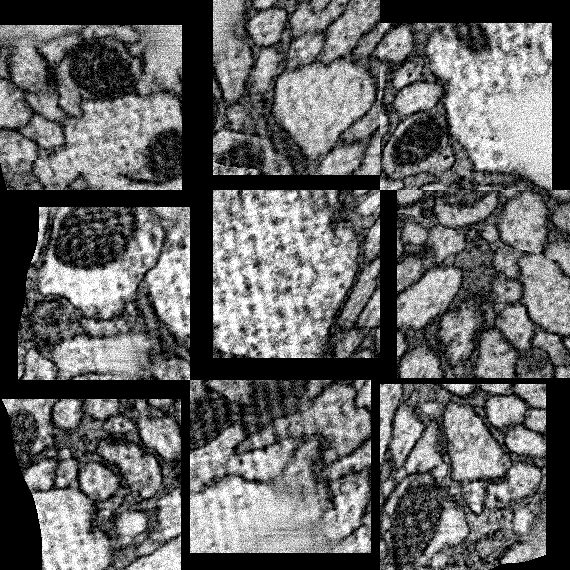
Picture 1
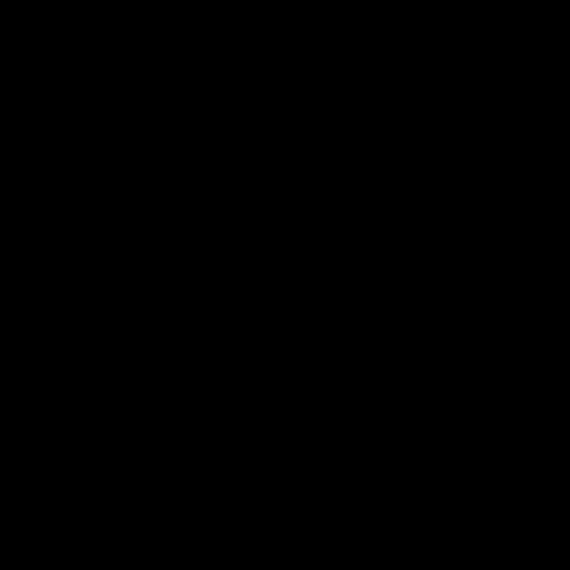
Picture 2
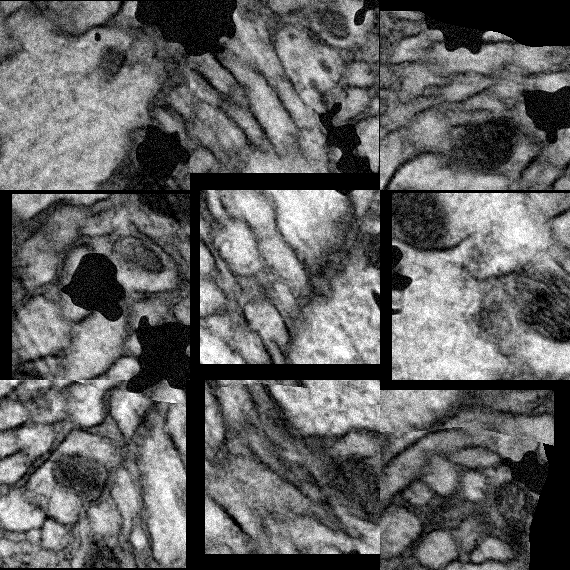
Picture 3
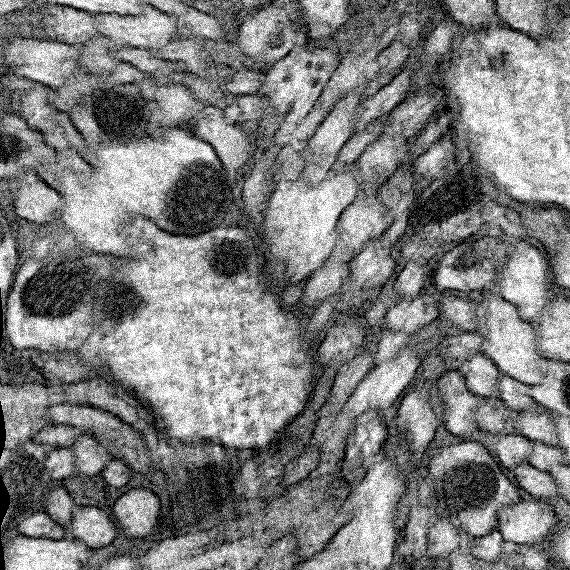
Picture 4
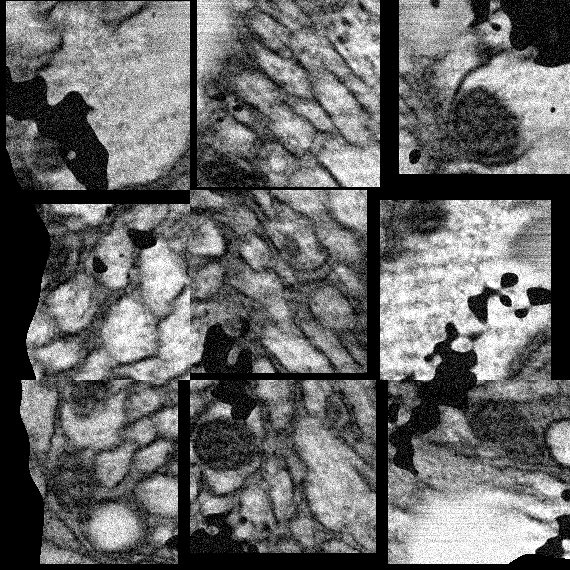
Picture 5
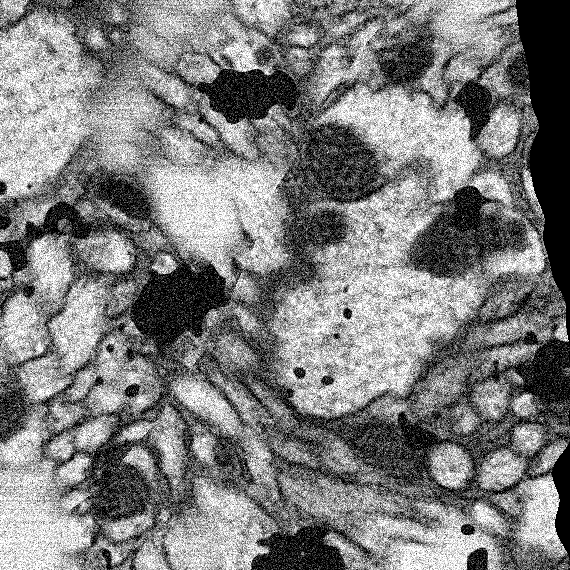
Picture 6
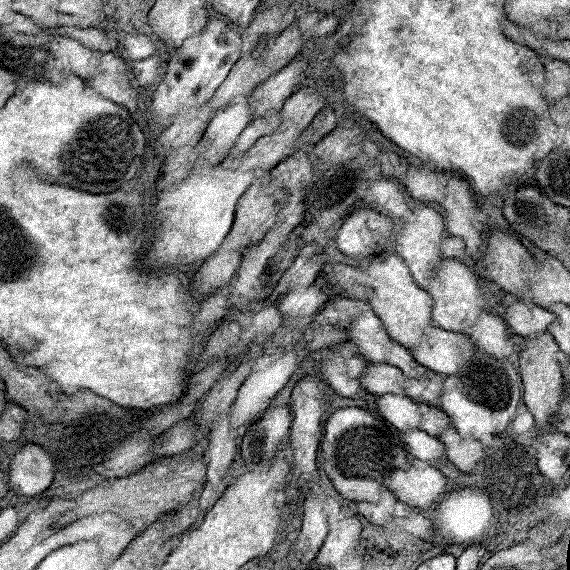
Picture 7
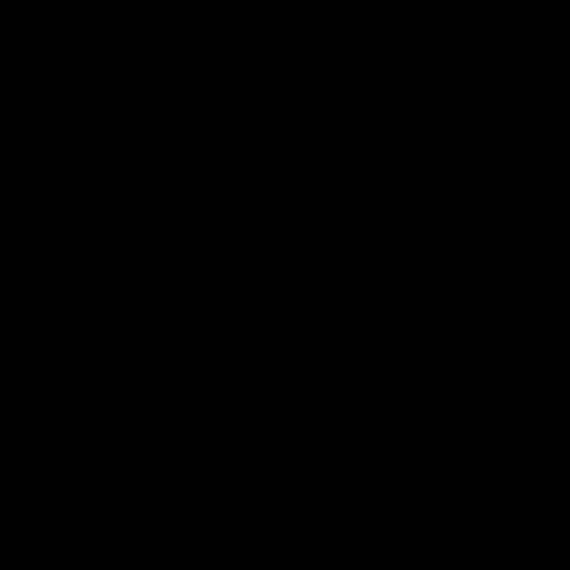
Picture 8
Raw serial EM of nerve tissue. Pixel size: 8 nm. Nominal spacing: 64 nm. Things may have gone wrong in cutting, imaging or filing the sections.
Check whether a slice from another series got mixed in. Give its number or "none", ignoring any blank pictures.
none

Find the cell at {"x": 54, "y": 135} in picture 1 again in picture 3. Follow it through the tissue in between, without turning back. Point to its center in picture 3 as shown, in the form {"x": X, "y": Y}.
{"x": 546, "y": 197}

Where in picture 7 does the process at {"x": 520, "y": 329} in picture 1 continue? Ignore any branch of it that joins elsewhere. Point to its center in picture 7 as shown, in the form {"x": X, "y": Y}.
{"x": 371, "y": 336}

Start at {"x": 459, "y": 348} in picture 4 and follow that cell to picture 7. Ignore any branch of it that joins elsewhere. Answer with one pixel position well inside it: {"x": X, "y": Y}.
{"x": 331, "y": 328}

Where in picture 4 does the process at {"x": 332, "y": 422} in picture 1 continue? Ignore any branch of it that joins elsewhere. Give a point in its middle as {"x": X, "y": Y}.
{"x": 306, "y": 511}

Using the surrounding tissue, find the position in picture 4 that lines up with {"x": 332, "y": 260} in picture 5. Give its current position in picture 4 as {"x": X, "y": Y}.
{"x": 329, "y": 307}

